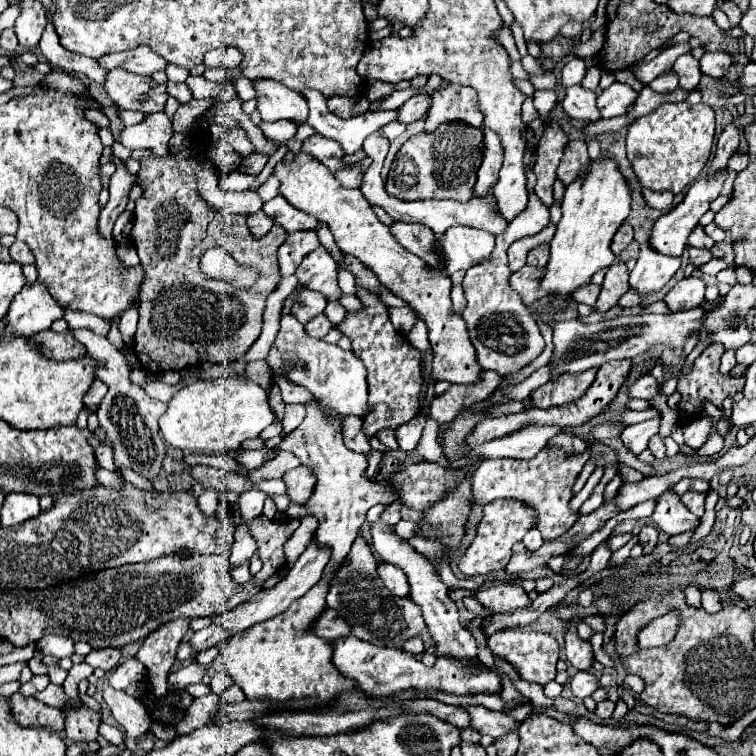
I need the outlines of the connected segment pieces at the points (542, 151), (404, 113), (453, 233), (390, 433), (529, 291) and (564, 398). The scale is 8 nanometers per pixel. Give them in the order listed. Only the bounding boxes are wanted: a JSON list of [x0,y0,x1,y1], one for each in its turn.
[[534,123,568,207],[396,95,430,123],[442,225,494,275],[377,429,399,450],[510,265,546,305],[530,367,598,409]]

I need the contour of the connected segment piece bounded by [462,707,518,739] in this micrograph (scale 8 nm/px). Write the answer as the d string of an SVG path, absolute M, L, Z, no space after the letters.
M462 707L462 709L470 715L470 727L480 735L490 735L492 739L518 727L518 721L514 721L512 717L498 711L486 711L486 707Z

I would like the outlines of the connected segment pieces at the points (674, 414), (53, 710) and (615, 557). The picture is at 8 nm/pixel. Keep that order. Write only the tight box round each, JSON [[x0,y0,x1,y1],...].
[[650,393,678,437],[8,693,66,733],[608,535,639,565]]

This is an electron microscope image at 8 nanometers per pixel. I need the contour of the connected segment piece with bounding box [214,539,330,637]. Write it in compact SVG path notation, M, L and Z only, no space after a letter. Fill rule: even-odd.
M312 539L310 545L308 545L308 549L306 549L306 551L300 555L300 559L296 561L296 565L288 571L288 575L286 575L276 587L258 591L258 593L254 595L254 599L248 599L246 603L238 605L238 607L236 607L234 611L230 611L230 613L218 615L214 621L224 627L226 637L232 637L232 635L236 635L236 633L240 633L240 631L252 627L254 623L262 623L262 621L266 621L266 619L272 619L272 617L280 615L280 613L286 611L296 599L300 599L306 591L310 591L310 587L314 587L314 585L318 583L318 579L322 577L322 571L324 571L324 567L328 565L328 561L330 561L330 551L326 551L326 547L318 547L318 543L314 543L314 539Z

